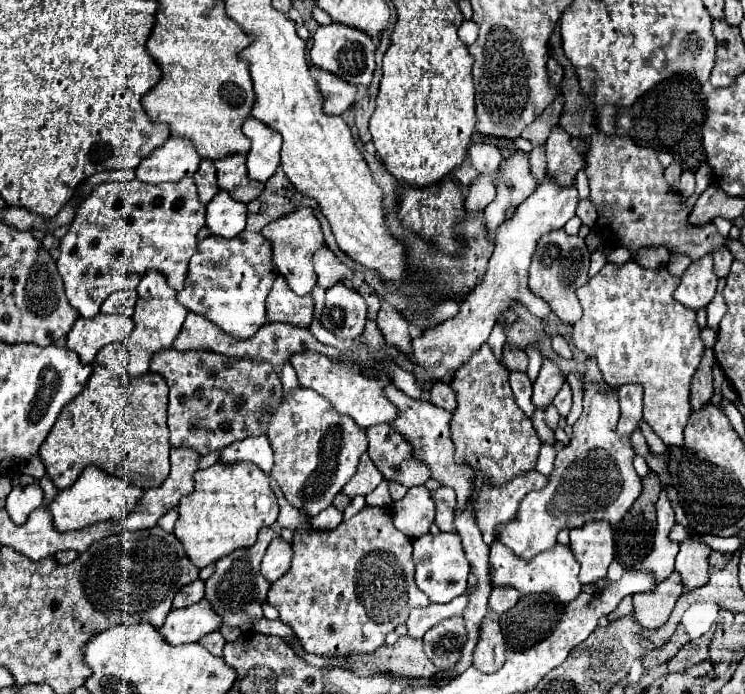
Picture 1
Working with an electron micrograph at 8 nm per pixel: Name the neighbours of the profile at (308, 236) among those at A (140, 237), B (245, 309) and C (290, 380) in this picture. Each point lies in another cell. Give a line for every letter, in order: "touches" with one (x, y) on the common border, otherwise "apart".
A: apart
B: touches (271, 251)
C: apart

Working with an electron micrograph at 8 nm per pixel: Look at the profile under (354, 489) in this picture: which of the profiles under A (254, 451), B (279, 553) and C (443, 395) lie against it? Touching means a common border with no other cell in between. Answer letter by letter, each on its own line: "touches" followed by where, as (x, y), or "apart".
A: apart
B: apart
C: apart

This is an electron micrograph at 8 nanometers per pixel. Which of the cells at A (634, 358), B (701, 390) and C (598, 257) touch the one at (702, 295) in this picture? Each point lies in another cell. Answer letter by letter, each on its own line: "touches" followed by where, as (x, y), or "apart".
A: touches (678, 300)
B: apart
C: apart

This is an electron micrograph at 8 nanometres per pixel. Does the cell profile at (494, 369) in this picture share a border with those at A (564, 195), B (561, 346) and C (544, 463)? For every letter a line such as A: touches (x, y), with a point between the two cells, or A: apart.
A: touches (470, 357)
B: apart
C: touches (538, 454)

